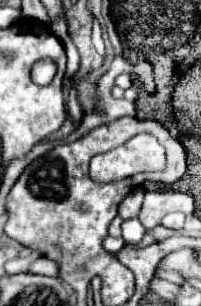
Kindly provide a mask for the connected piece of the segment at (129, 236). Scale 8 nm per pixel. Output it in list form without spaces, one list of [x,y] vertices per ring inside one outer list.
[[[138,218],[124,220],[121,228],[122,238],[124,238],[124,242],[126,242],[126,244],[130,244],[130,246],[136,246],[136,244],[140,244],[142,236],[146,234],[146,228],[140,224],[140,220],[138,220]]]

